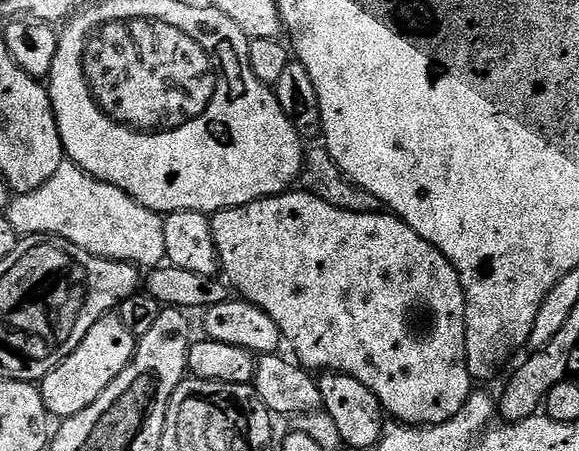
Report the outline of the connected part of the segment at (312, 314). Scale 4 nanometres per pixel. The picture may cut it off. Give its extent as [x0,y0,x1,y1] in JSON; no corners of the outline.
[211,191,474,426]

